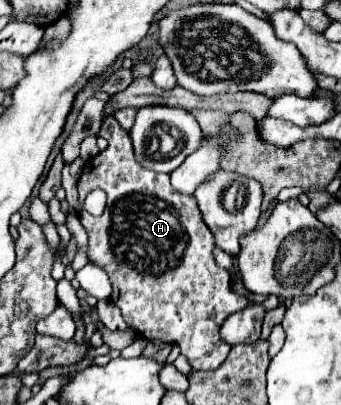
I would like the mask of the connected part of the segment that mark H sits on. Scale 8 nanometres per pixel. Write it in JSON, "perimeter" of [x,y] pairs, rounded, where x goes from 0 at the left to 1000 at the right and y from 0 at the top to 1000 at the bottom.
{"perimeter":[[[331,286],[302,296],[290,336],[308,341],[320,360],[249,405],[226,449],[232,504],[243,504],[249,484],[279,464],[296,464],[314,479],[314,509],[296,533],[267,533],[249,519],[232,528],[232,543],[261,583],[261,642],[308,662],[326,681],[326,741],[355,760],[361,790],[378,805],[396,805],[413,830],[525,849],[531,874],[554,889],[566,914],[642,909],[677,864],[677,854],[642,835],[642,805],[672,775],[718,760],[724,741],[677,716],[672,672],[636,657],[625,637],[625,578],[589,538],[572,484],[513,474],[496,454],[496,430],[425,420],[390,385],[372,321],[361,321]]]}

